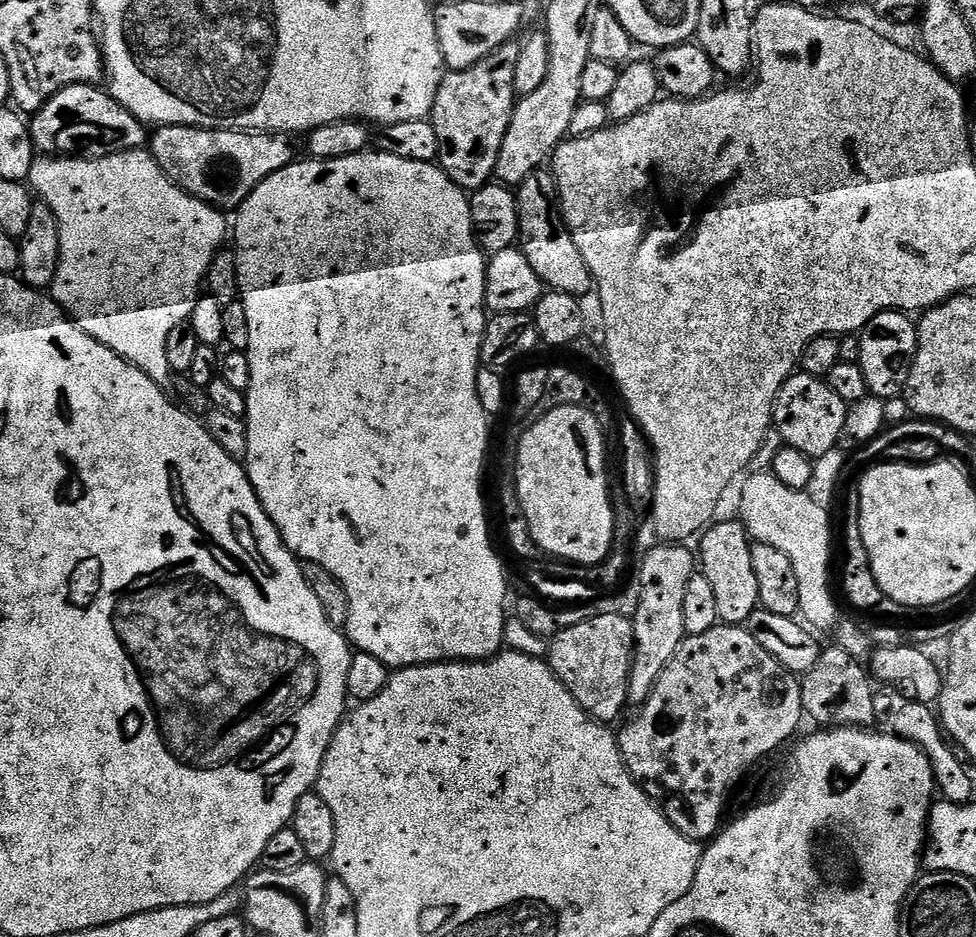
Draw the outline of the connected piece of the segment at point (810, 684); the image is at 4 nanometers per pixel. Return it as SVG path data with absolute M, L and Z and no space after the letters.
M825 647L818 662L800 680L805 713L820 726L872 726L876 720L876 696L872 693L870 672L861 661L855 660L844 648Z

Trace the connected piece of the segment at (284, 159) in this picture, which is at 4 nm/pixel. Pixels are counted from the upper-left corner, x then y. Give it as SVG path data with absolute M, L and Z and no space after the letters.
M162 124L150 136L150 151L161 170L182 191L221 209L232 210L270 174L295 159L293 135L260 129L210 129Z

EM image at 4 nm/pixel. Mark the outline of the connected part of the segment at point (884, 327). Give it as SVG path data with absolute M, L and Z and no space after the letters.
M899 310L880 312L858 333L860 339L860 356L858 363L866 378L866 386L871 395L883 401L892 396L901 395L904 383L912 369L916 357L916 329L913 317Z

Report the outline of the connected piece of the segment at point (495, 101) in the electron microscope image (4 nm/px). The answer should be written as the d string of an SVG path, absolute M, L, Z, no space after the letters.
M486 58L468 68L447 71L438 83L428 115L436 135L435 161L455 184L470 192L493 177L498 150L515 108L511 73L502 72L499 66L496 58Z

